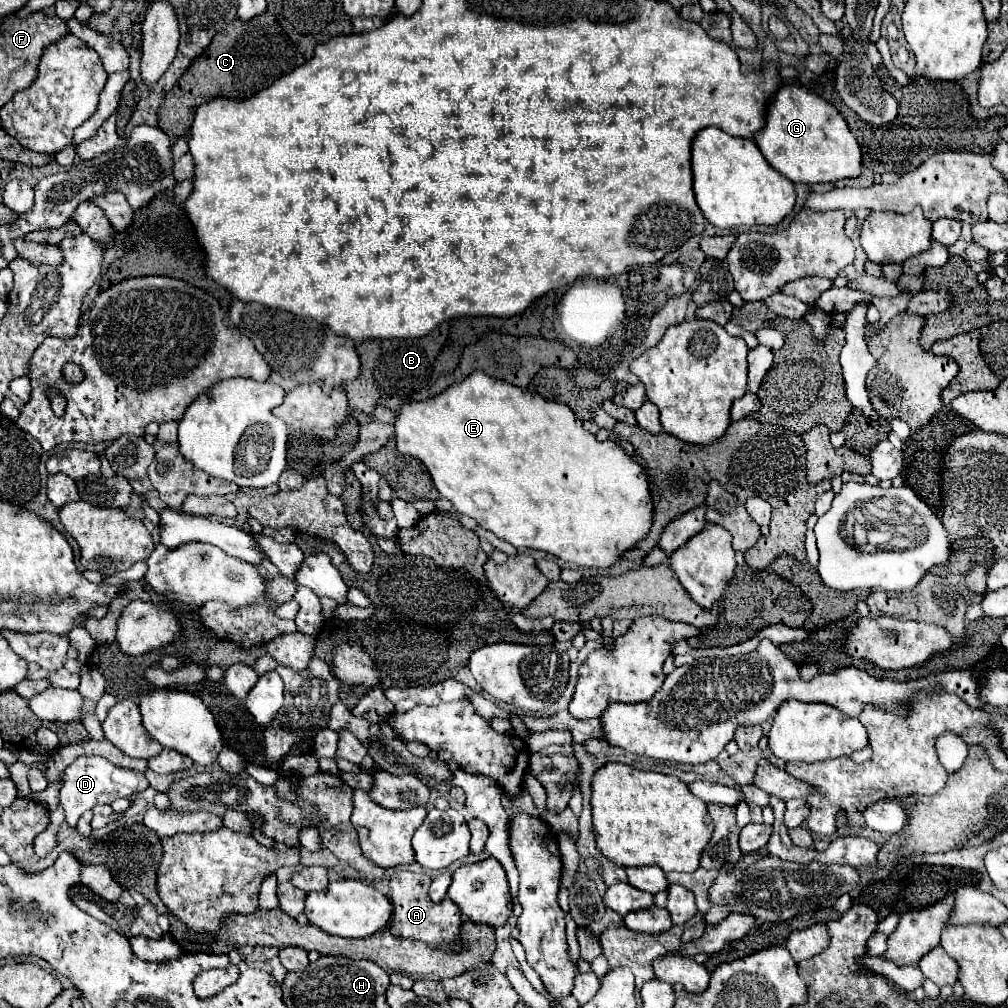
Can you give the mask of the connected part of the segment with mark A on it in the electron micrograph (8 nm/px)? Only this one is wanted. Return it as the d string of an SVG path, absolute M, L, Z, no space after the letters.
M399 870L391 876L389 898L395 906L395 912L393 912L389 930L393 936L421 940L425 944L435 944L435 946L455 944L459 940L459 932L461 932L461 910L451 898L445 898L441 904L435 904L429 898L429 884L431 884L431 878L427 874Z

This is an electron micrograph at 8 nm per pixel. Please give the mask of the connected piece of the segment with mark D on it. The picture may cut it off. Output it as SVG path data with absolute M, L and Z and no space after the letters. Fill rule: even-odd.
M79 756L73 764L67 766L65 776L63 776L63 786L61 786L61 806L67 816L67 824L75 826L79 816L87 810L91 810L97 804L111 804L117 798L129 798L131 794L143 792L149 786L145 774L129 770L129 768L119 768L105 760L103 756ZM87 760L97 760L93 764L87 764Z

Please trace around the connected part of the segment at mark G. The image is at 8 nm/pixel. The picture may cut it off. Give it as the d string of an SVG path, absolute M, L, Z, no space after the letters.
M783 86L767 110L767 124L755 136L765 160L791 182L817 184L857 178L861 174L861 146L845 118L833 104L801 86Z

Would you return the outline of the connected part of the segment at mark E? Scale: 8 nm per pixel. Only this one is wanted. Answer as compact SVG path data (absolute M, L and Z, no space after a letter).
M479 370L473 372L463 382L449 386L447 390L443 390L435 398L405 404L397 416L397 422L395 422L395 436L397 436L397 450L401 454L411 454L411 456L419 458L427 466L427 470L435 482L435 488L439 490L441 496L445 496L453 504L453 508L457 512L471 516L479 526L491 530L495 536L503 538L505 542L513 544L515 548L545 550L545 552L549 552L549 554L553 554L565 562L573 562L573 564L587 566L587 568L607 570L613 564L617 564L627 550L635 548L637 542L645 540L649 530L651 530L653 502L651 502L651 494L649 494L647 474L643 472L639 462L635 462L631 456L627 456L625 450L615 440L609 438L609 440L599 442L591 432L587 432L583 428L583 422L579 422L575 418L575 414L571 412L569 406L545 400L539 394L525 392L513 384L489 378L485 372L479 372Z

